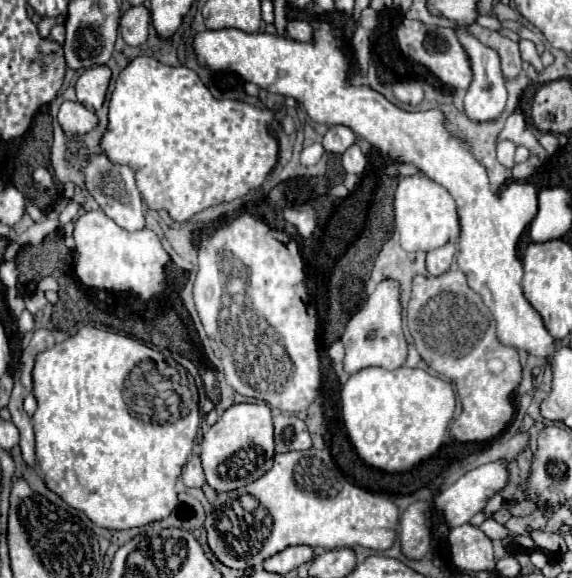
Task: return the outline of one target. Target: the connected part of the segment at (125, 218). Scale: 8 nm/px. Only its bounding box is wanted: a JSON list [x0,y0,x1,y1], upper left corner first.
[80,153,144,231]

